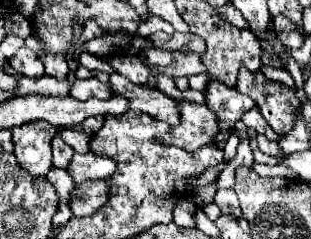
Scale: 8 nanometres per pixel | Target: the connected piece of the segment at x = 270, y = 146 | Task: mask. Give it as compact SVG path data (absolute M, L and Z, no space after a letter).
M257 135L256 139L258 143L258 148L263 153L271 156L276 156L276 157L284 156L284 153L281 151L278 142L269 141L263 135Z

